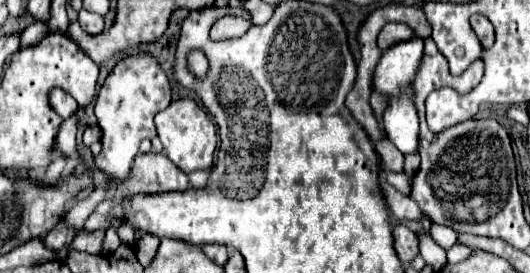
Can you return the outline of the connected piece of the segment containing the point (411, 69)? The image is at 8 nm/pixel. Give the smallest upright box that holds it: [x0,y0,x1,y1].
[374,39,424,153]

